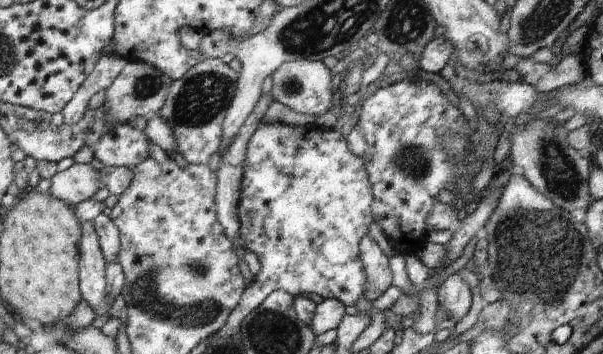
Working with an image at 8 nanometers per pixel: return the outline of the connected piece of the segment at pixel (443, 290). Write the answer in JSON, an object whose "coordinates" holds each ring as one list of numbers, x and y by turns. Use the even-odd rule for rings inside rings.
{"coordinates":[[459,272,449,275,438,287,438,305,447,312,447,319,459,322,469,312,471,298,472,289]]}

